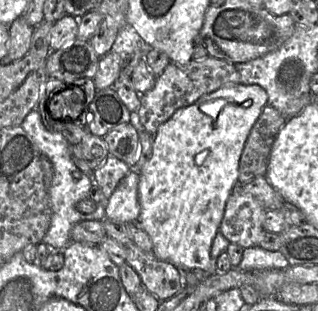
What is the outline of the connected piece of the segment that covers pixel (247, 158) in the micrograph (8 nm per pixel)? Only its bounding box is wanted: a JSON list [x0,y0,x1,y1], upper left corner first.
[238,105,287,183]

